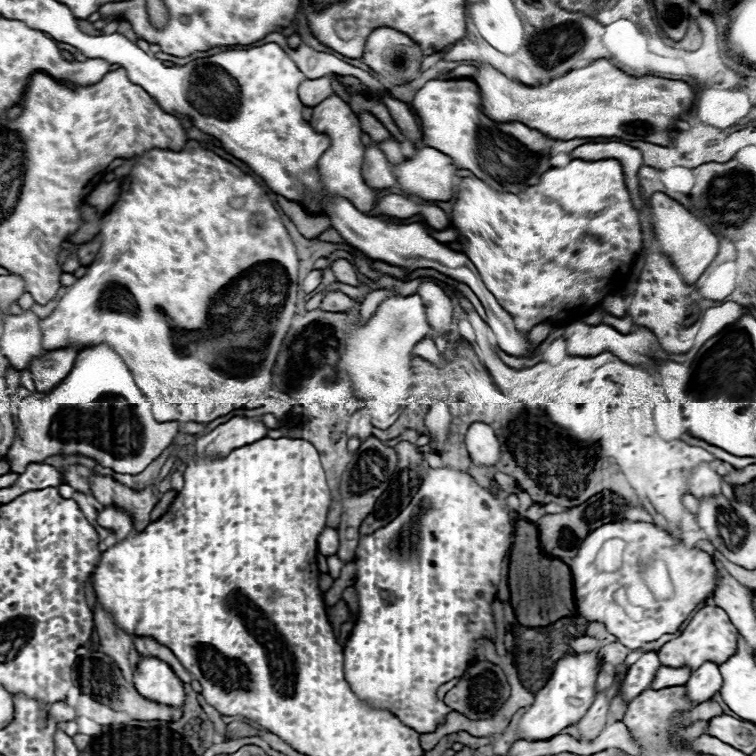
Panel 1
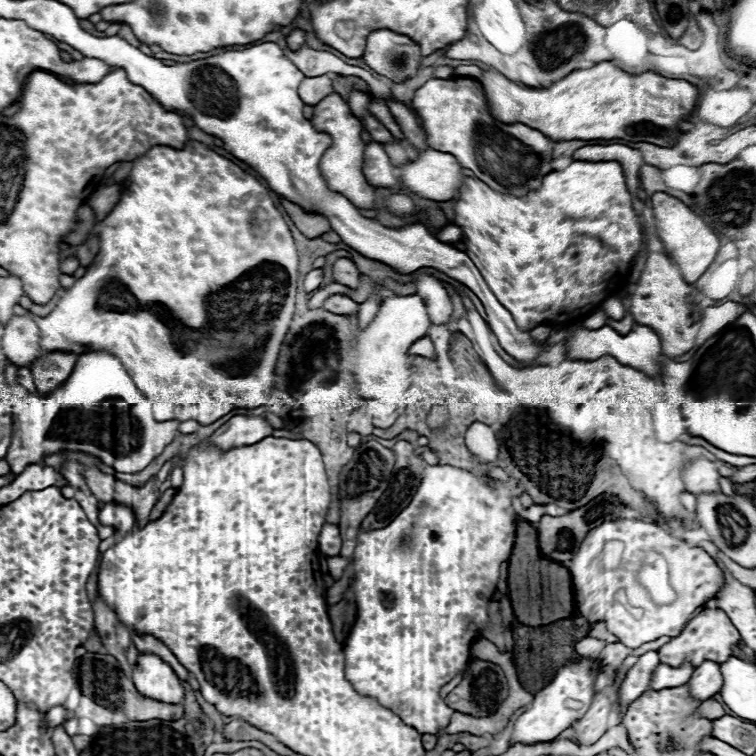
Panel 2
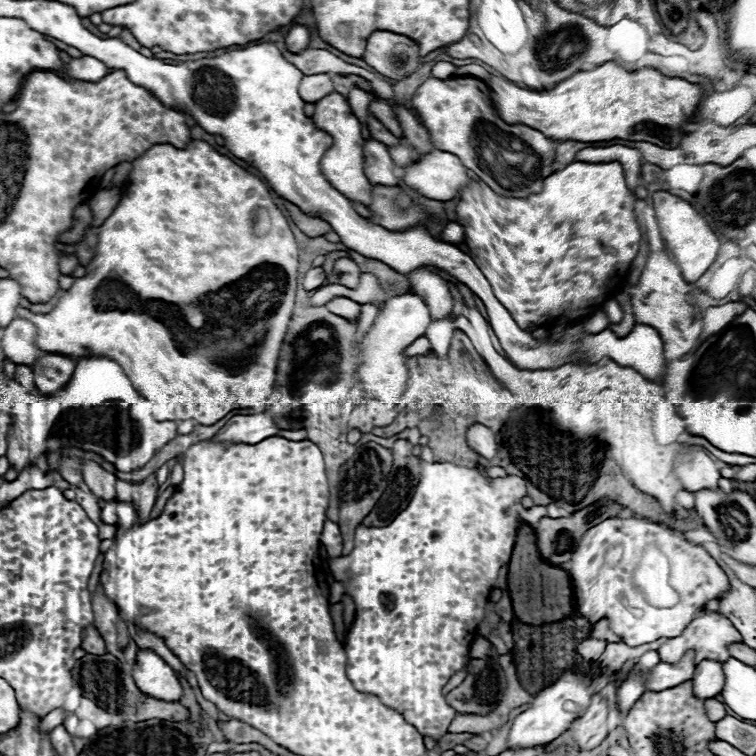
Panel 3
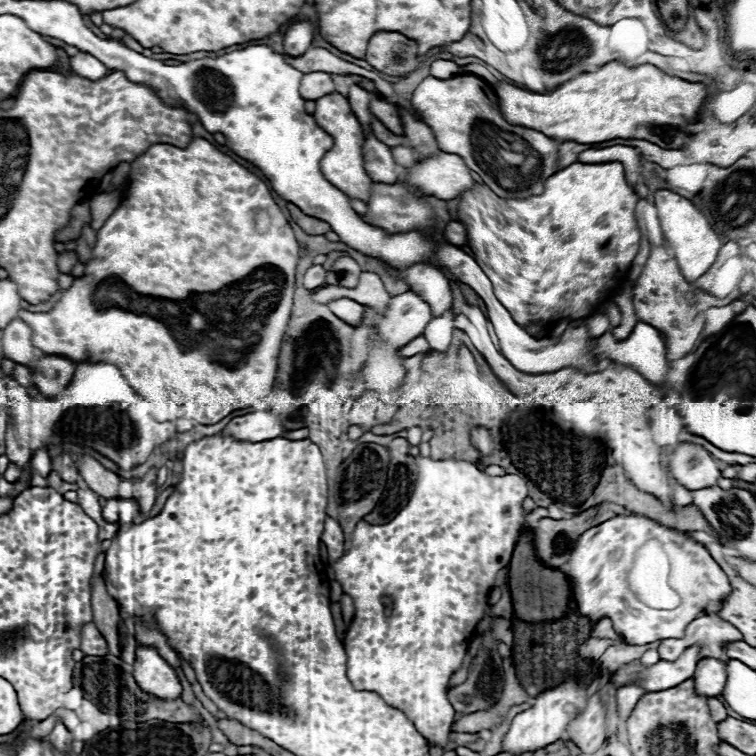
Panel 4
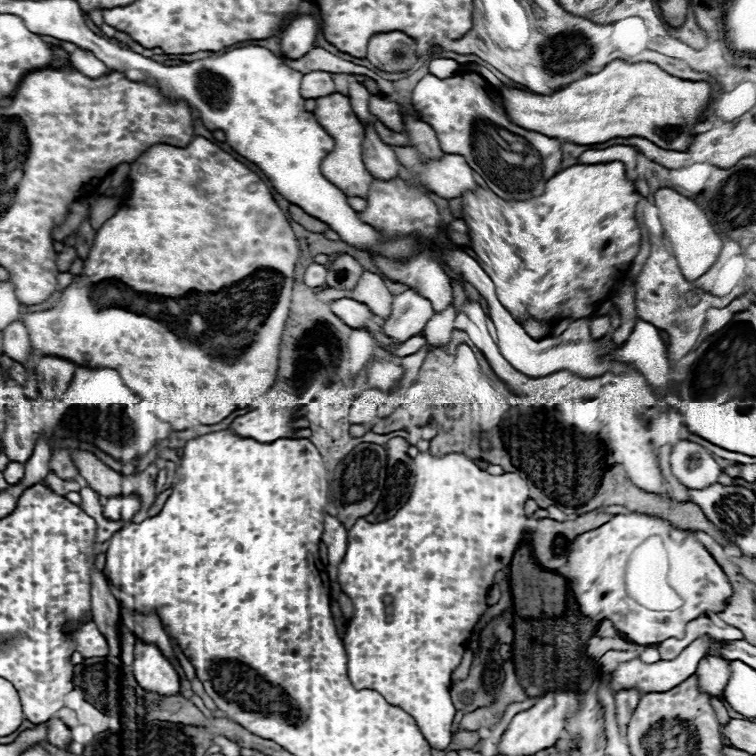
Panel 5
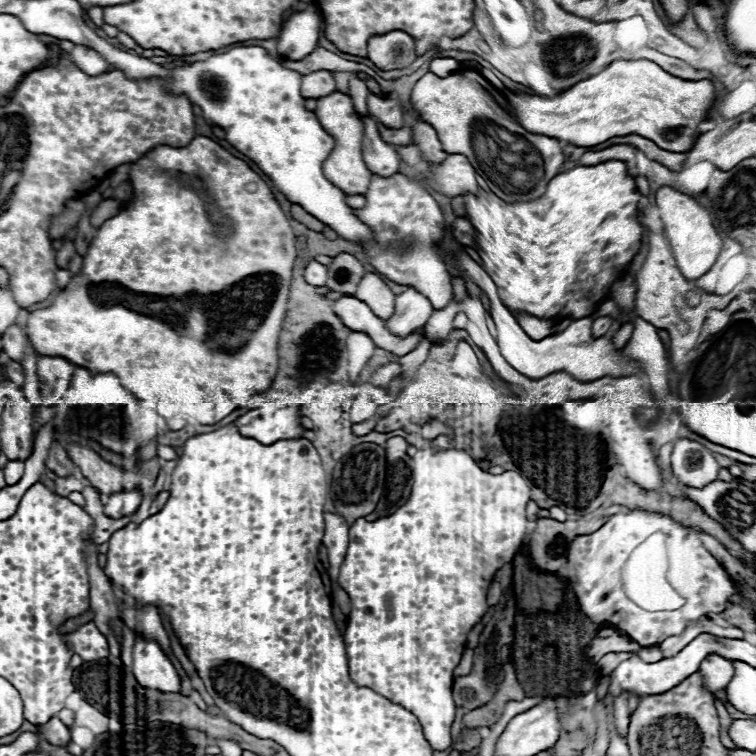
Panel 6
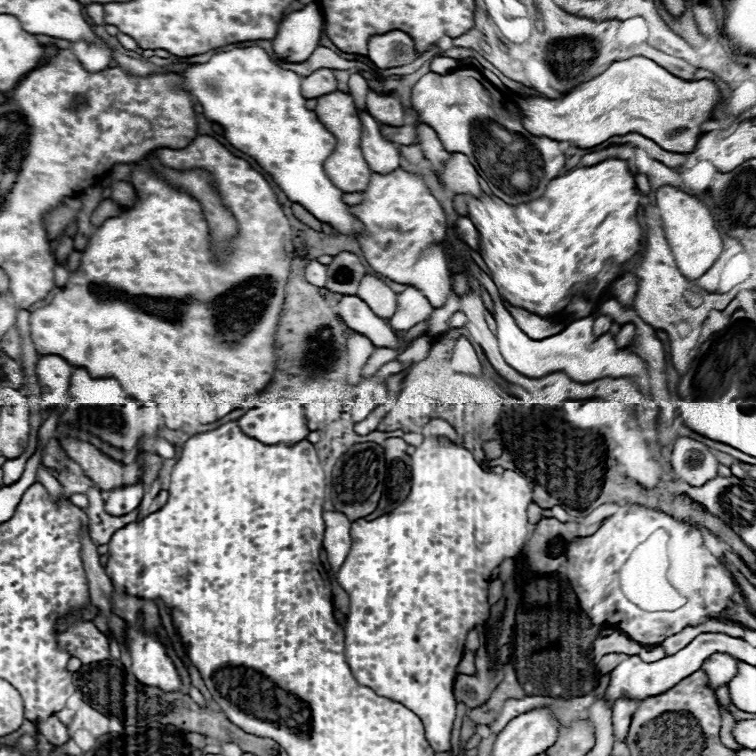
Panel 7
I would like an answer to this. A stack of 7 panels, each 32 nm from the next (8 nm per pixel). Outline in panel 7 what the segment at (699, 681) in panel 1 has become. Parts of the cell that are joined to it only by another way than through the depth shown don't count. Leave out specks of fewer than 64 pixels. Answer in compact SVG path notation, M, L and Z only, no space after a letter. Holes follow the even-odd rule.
M714 652L712 656L708 656L704 660L702 668L706 668L706 674L710 676L710 686L718 688L736 676L738 664L740 664L738 658L726 654L726 652Z

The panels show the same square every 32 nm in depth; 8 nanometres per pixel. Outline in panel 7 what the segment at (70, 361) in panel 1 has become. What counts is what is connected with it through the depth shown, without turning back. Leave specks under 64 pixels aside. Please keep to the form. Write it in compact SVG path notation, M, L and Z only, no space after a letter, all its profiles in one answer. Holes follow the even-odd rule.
M42 356L38 360L36 376L40 384L42 408L54 408L64 400L70 388L72 372L74 372L74 366L70 366L60 356Z

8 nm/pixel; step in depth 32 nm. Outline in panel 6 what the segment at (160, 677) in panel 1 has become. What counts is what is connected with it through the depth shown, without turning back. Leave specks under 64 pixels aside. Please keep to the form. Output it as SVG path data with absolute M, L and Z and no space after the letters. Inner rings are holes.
M134 632L132 658L132 672L144 688L158 688L160 692L180 690L180 676L158 642Z

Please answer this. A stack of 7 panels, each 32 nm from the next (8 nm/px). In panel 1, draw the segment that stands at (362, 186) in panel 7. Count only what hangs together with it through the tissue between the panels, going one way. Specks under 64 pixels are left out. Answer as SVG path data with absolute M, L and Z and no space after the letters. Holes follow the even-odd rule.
M336 94L322 100L318 106L314 106L314 114L310 118L310 124L316 132L330 136L330 148L320 156L318 160L318 172L320 180L324 184L324 190L332 196L348 198L358 210L368 212L374 208L376 192L364 182L362 178L362 162L364 162L364 144L360 140L360 122L358 116L350 110L350 106Z

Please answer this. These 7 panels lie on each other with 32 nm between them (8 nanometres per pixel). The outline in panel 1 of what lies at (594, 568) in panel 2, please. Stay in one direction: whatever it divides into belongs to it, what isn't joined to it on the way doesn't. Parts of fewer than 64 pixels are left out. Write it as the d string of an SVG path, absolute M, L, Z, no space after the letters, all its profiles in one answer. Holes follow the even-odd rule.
M614 522L592 530L578 554L566 564L574 576L574 592L578 610L586 620L606 624L606 630L614 634L626 648L640 648L646 642L658 640L664 634L674 634L690 618L692 610L712 598L718 584L718 570L712 556L698 548L686 548L682 542L674 540L668 532L656 528L648 522ZM650 556L666 560L670 580L674 586L674 596L666 602L652 598L650 590L642 582L642 568Z

